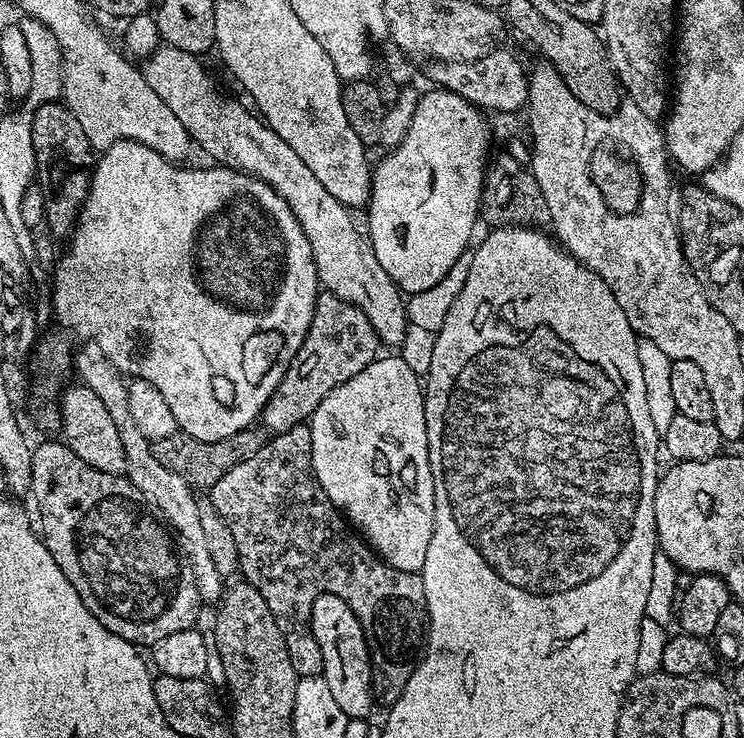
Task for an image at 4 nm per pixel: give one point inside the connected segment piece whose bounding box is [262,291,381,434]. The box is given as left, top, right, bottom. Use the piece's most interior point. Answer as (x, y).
(338, 343)

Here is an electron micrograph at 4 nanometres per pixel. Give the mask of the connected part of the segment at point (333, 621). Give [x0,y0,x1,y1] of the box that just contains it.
[312,593,374,721]

